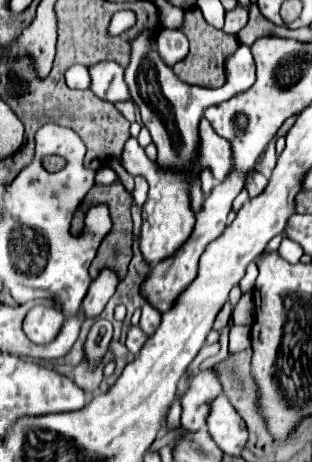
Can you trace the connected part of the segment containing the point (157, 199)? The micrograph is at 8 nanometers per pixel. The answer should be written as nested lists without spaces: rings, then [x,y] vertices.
[[[131,137],[125,144],[122,156],[118,156],[120,166],[132,176],[144,176],[150,190],[148,200],[142,206],[142,234],[140,250],[148,262],[158,262],[172,256],[182,244],[184,238],[192,232],[194,214],[190,208],[190,182],[194,174],[190,170],[164,170],[158,162],[150,160],[136,138]]]

